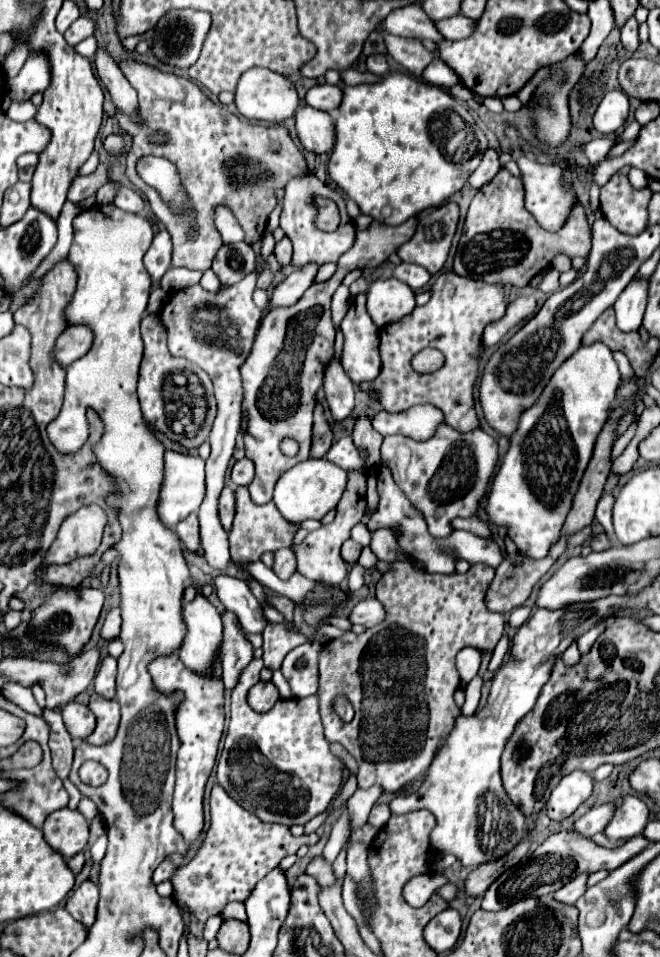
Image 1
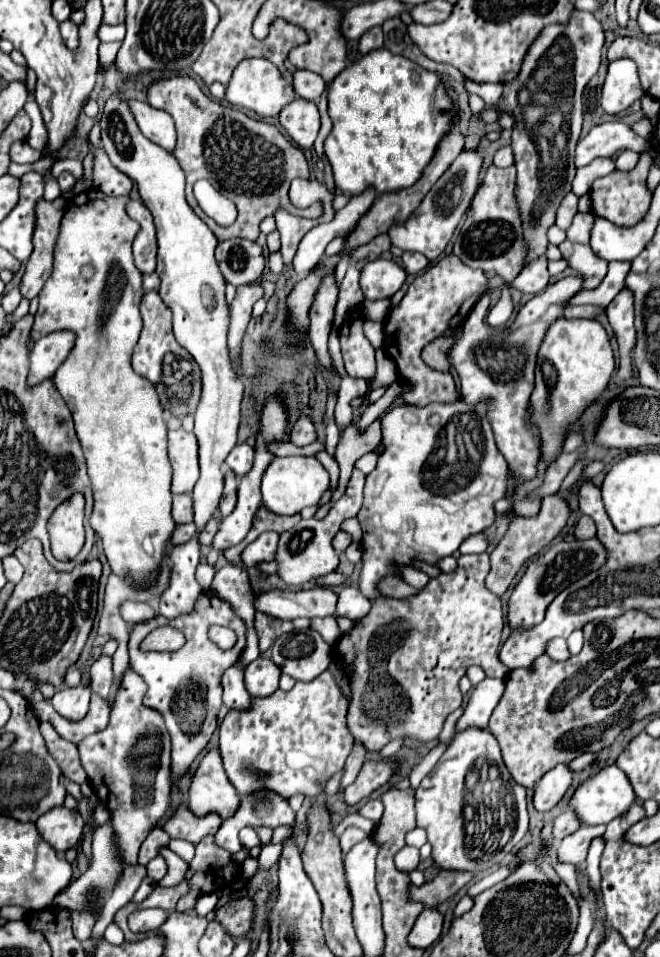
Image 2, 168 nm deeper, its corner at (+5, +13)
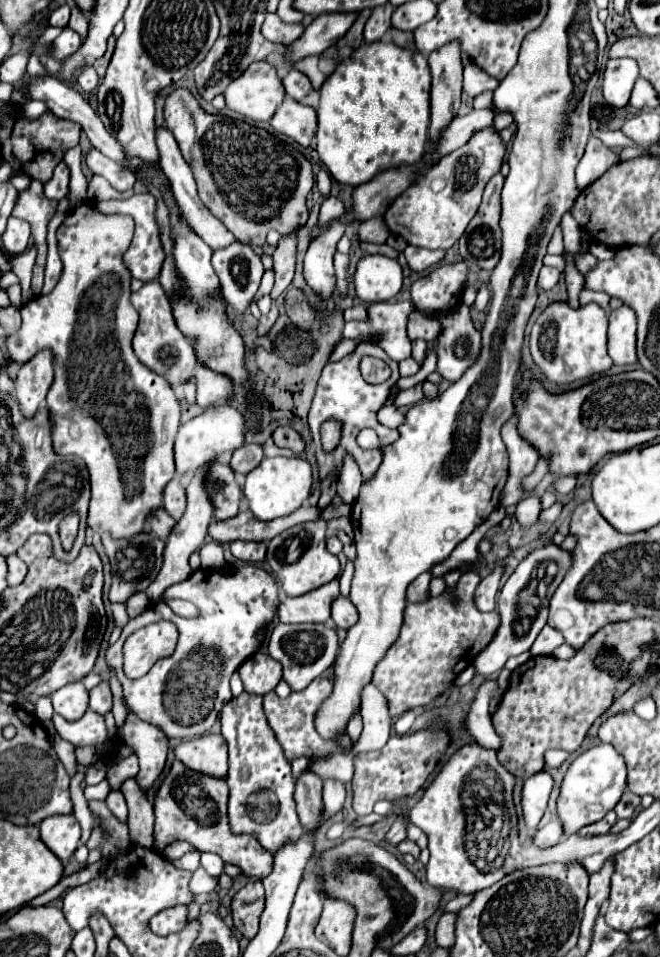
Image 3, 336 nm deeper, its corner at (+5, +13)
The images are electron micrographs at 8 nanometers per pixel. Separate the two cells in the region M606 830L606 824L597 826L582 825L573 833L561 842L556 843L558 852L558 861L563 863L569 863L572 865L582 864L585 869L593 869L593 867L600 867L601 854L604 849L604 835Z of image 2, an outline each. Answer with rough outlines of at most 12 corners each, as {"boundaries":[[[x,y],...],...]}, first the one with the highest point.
{"boundaries":[[[606,824],[582,825],[556,843],[558,861],[583,865]],[[602,837],[593,839],[588,857],[584,861],[585,869],[600,867],[604,849]]]}

